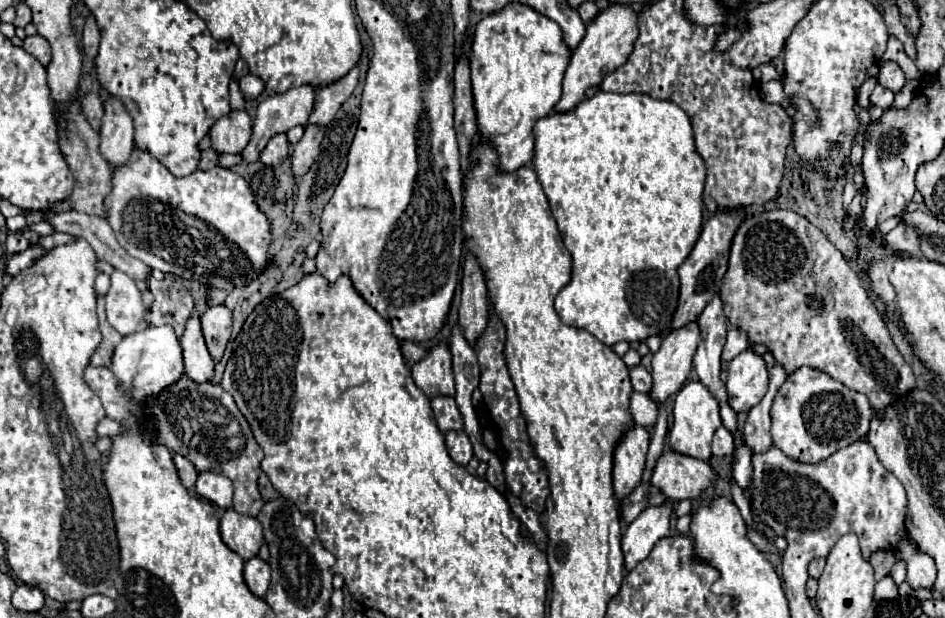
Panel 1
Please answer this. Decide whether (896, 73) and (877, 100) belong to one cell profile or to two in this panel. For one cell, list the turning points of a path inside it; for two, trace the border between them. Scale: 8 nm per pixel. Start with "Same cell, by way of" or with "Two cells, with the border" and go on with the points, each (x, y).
Two cells, with the border (877, 83), (881, 84), (882, 86), (885, 86), (887, 89), (890, 89), (892, 90), (892, 92), (895, 93)

